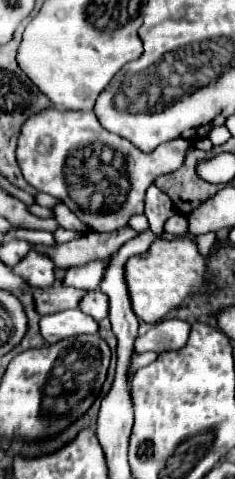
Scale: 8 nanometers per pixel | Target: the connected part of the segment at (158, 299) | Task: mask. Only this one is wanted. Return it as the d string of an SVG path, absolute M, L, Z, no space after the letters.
M189 237L179 239L155 239L151 247L135 255L125 265L125 279L131 295L131 305L137 317L147 323L161 321L169 311L179 309L185 299L193 295L213 295L217 285L209 281L209 267L205 265L205 257L197 249L197 241Z

